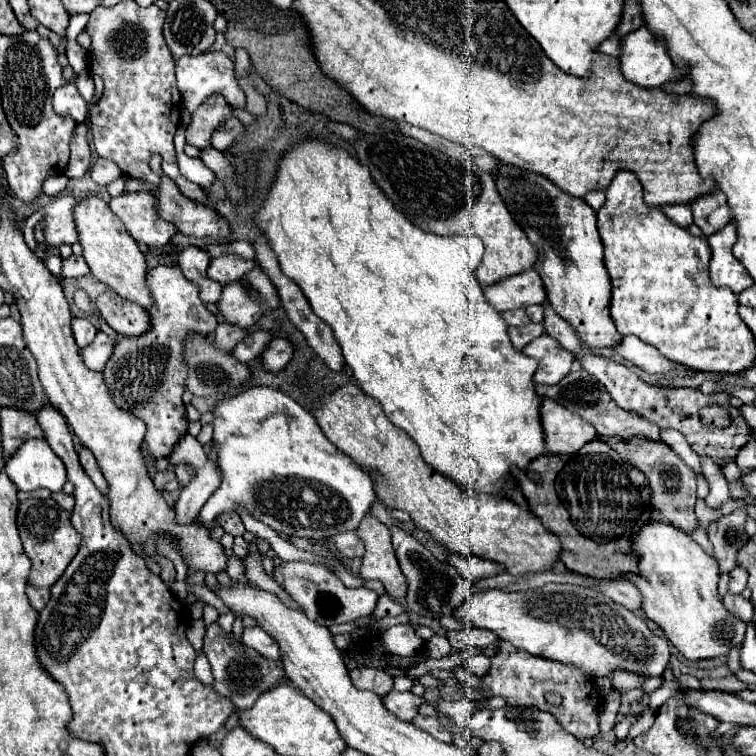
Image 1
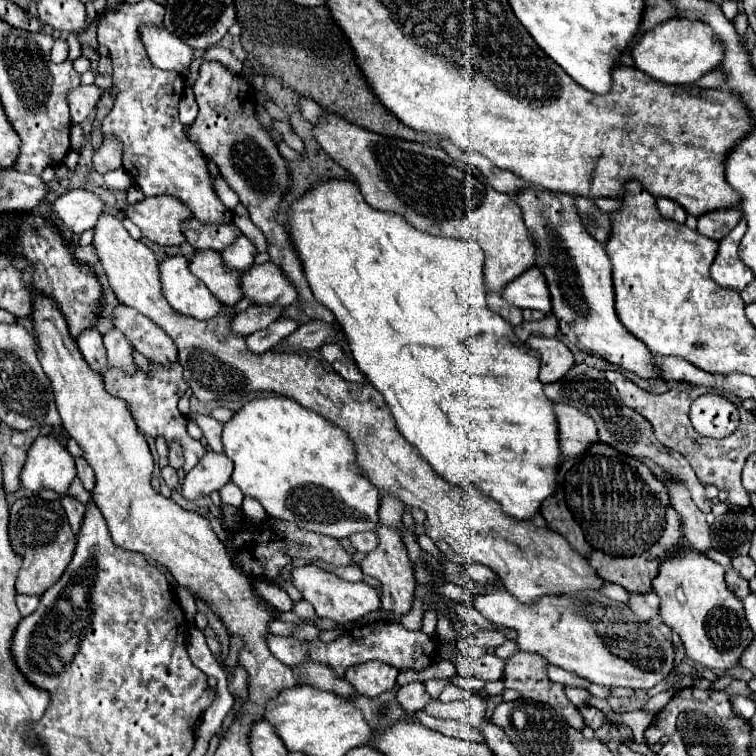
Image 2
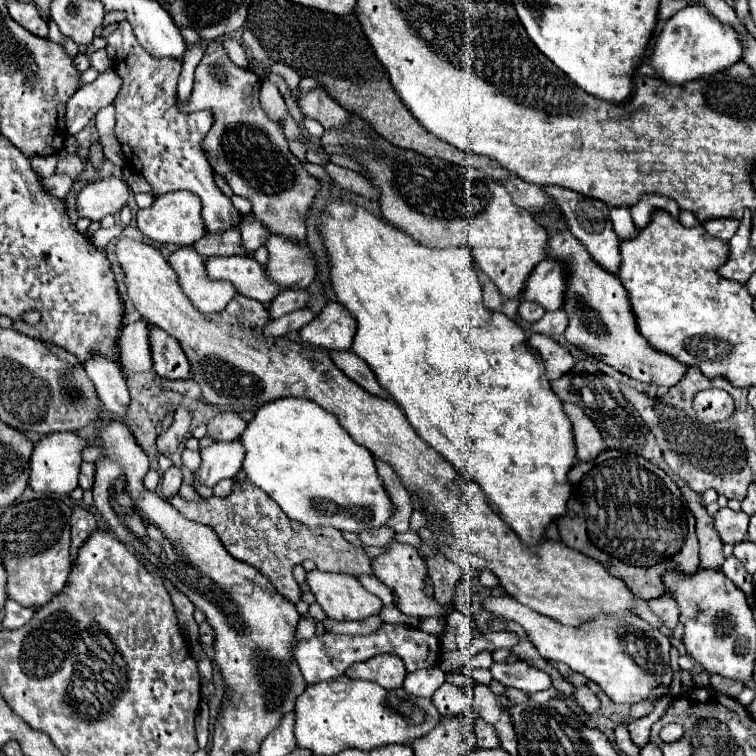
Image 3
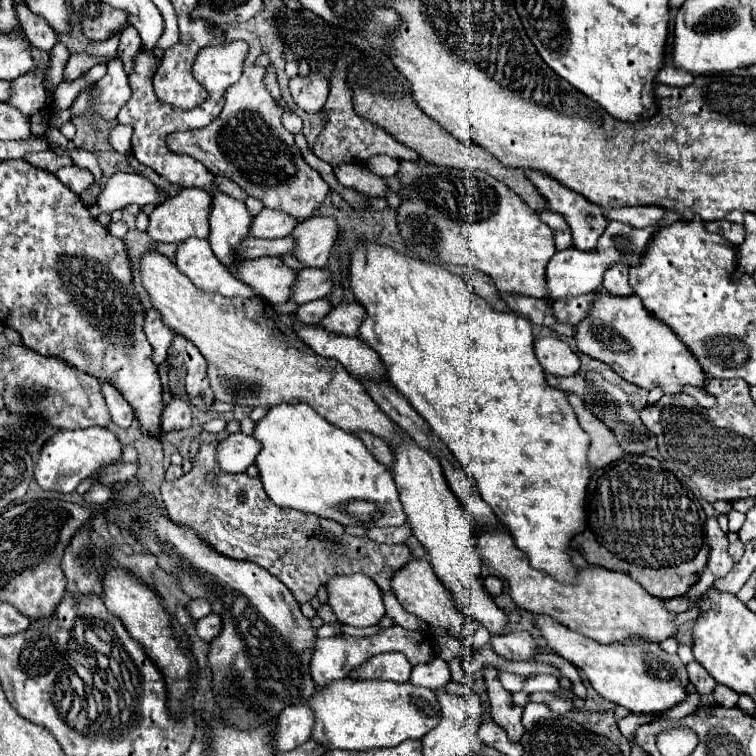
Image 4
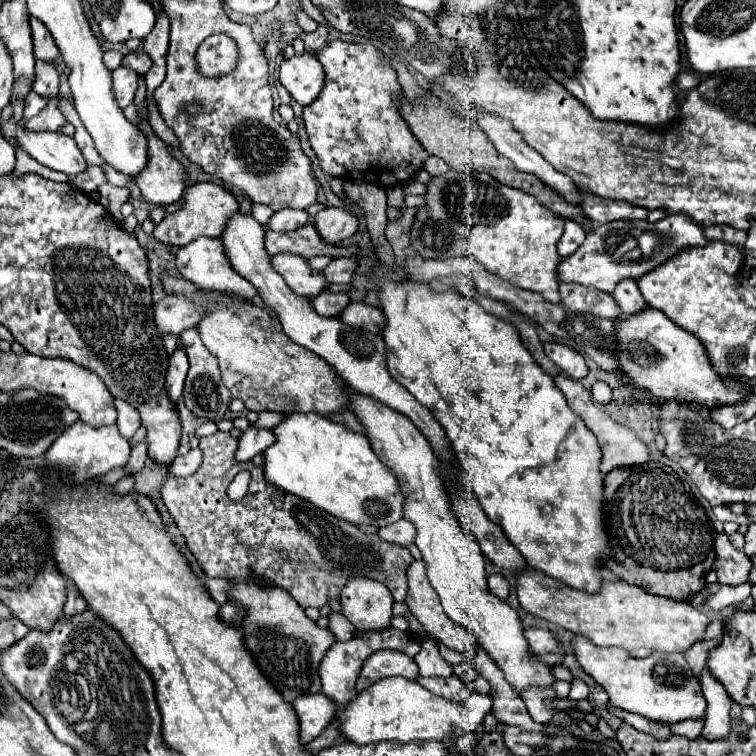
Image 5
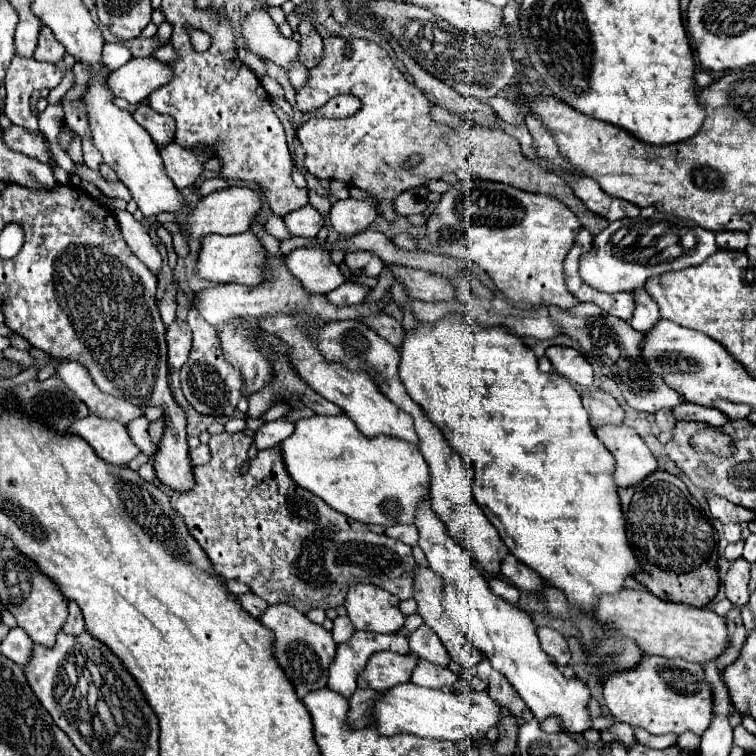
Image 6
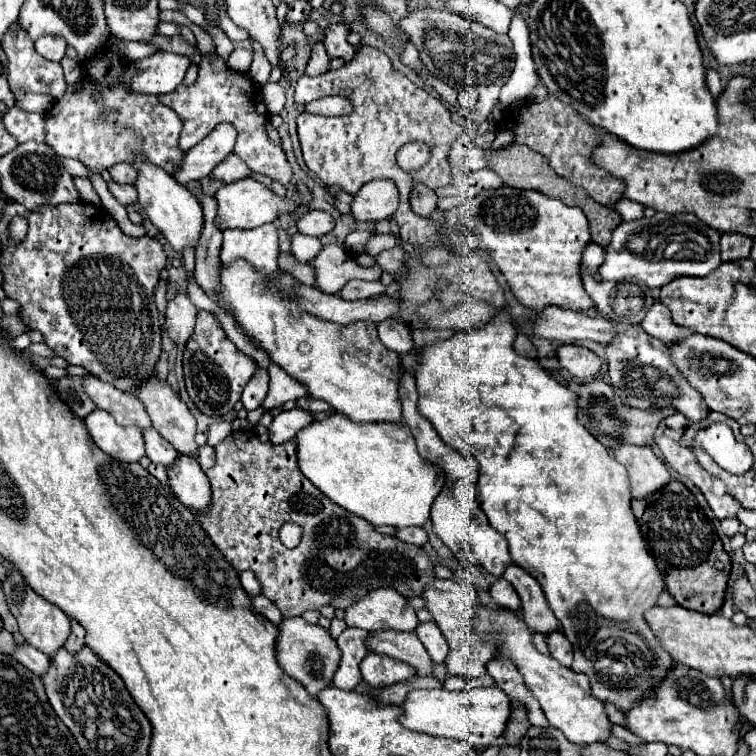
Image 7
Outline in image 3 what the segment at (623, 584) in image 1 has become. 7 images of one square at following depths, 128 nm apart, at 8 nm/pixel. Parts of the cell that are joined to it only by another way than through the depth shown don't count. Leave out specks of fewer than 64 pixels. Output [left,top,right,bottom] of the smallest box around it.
[650,596,680,630]

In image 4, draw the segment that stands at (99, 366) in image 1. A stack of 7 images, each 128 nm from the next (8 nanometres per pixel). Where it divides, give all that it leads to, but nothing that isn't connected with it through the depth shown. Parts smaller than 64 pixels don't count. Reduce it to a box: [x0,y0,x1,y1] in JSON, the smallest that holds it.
[144,310,176,364]

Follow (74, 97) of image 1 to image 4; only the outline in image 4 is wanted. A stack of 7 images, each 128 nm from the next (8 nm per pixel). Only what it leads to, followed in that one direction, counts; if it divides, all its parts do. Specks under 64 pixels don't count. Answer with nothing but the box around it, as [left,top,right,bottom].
[72,60,133,155]

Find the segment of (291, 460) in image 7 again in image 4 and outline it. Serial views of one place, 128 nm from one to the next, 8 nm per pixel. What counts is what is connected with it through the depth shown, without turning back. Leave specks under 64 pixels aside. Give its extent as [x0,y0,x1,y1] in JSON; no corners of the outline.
[160,442,410,600]

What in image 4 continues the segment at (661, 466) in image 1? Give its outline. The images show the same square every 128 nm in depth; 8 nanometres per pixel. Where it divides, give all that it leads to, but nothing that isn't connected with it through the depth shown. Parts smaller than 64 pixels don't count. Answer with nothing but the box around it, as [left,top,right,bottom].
[706,518,734,578]

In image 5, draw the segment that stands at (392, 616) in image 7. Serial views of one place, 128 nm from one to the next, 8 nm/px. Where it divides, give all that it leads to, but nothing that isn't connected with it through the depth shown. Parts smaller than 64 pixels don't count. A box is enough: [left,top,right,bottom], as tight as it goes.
[340,578,394,630]

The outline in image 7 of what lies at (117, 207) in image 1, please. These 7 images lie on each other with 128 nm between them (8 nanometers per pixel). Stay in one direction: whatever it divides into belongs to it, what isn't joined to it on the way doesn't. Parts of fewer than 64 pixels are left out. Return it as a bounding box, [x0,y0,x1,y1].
[216,178,298,230]

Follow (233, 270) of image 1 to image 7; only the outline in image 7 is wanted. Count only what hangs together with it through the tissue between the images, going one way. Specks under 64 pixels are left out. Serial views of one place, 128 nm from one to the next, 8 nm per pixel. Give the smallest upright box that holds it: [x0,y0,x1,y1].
[298,210,334,238]

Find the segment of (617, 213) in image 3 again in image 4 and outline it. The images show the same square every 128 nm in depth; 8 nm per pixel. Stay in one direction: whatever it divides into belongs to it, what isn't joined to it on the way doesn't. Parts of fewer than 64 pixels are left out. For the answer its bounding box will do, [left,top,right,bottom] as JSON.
[546,222,656,300]

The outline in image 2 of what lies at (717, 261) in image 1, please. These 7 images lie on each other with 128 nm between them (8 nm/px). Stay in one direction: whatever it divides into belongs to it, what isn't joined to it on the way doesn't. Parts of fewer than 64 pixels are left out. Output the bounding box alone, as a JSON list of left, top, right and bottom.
[710,220,754,292]

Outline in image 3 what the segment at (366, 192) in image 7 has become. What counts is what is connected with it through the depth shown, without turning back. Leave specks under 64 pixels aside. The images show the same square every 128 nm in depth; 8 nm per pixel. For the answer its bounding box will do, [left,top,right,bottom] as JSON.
[266,236,316,288]

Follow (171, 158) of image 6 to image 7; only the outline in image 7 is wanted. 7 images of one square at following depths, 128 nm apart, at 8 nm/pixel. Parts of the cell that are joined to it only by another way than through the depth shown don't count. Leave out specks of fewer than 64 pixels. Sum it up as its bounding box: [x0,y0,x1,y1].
[176,124,236,184]

